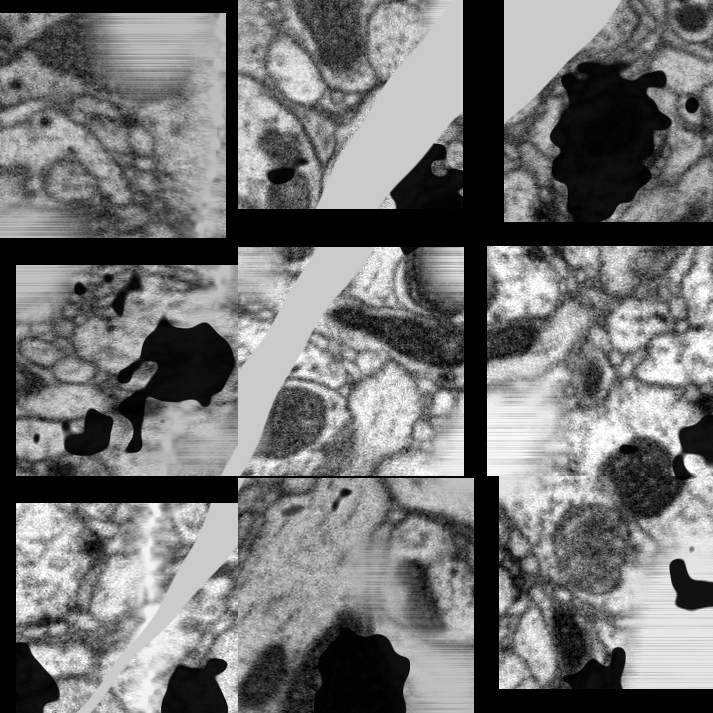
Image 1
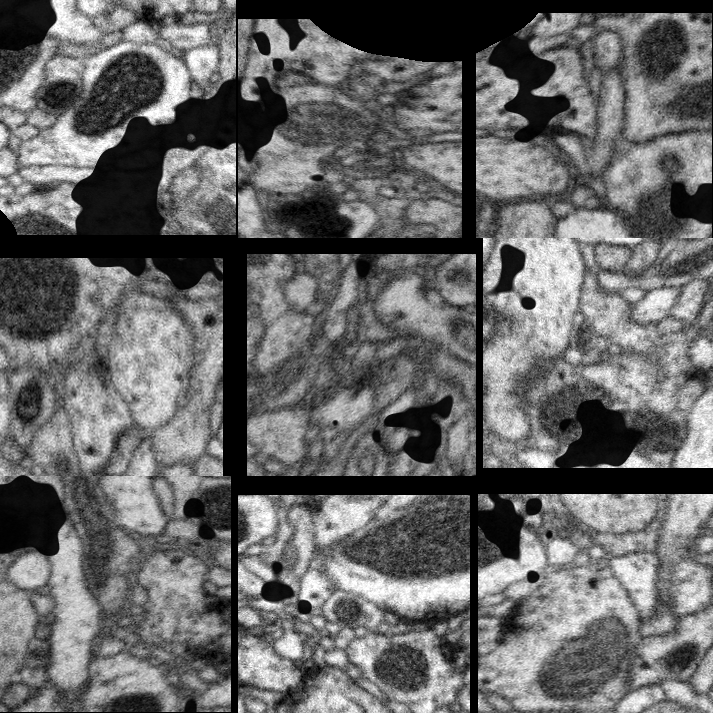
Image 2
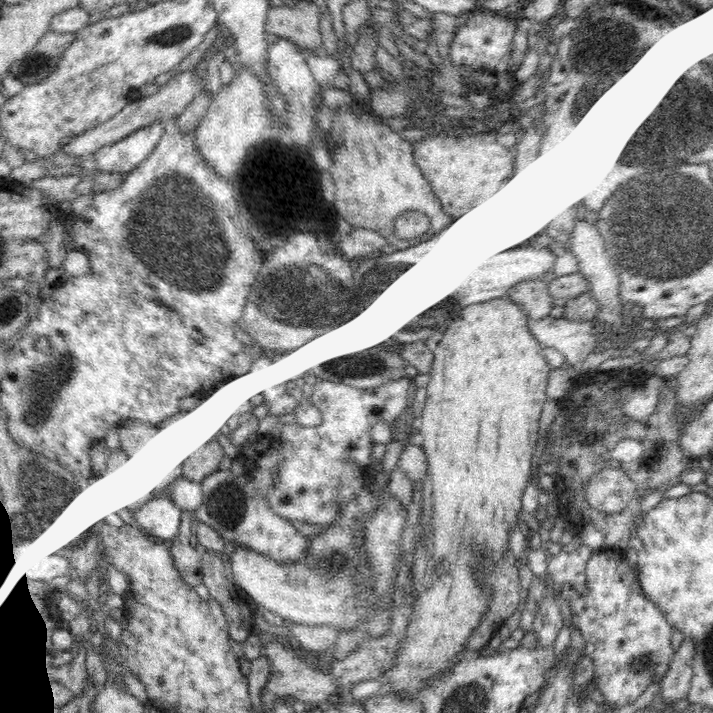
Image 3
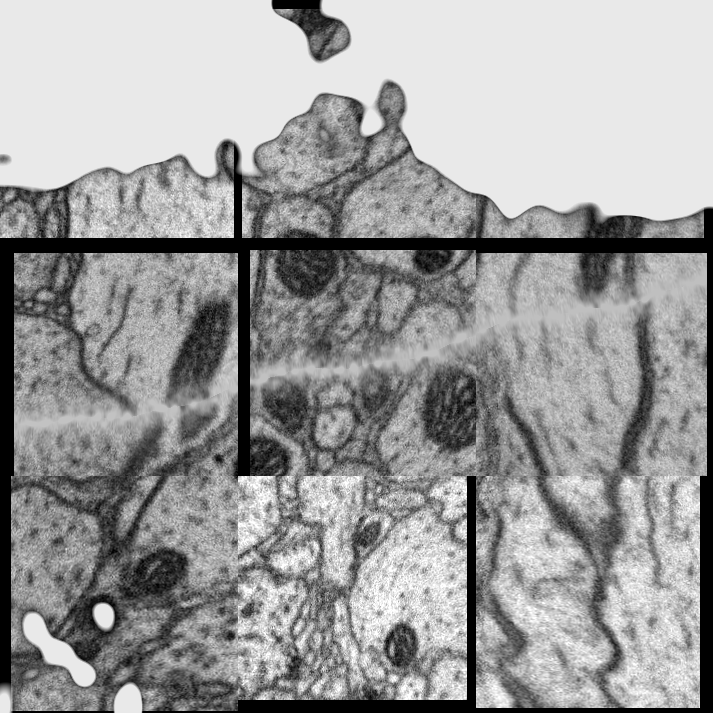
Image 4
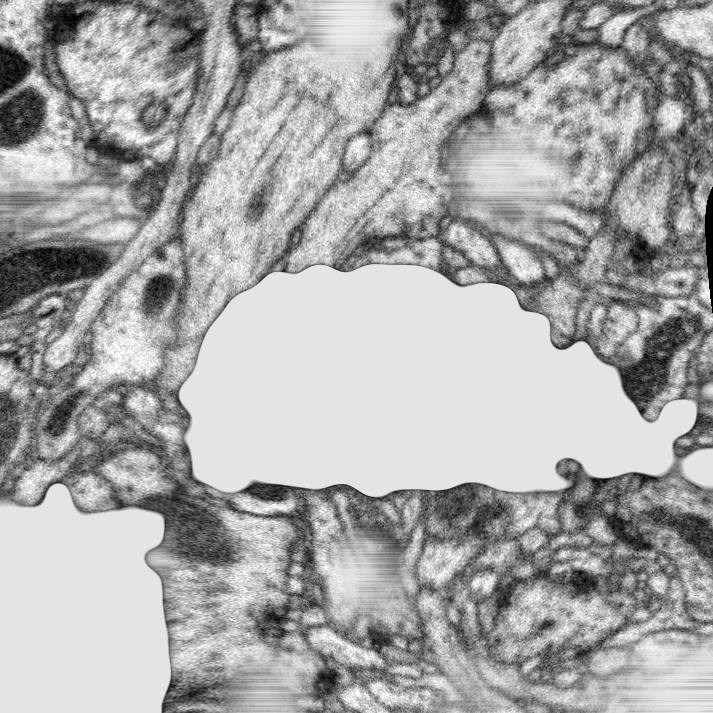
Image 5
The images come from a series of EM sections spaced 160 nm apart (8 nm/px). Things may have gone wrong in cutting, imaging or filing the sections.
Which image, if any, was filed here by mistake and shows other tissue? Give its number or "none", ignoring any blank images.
4

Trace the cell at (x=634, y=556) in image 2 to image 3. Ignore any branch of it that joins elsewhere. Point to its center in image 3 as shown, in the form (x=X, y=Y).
(x=616, y=623)

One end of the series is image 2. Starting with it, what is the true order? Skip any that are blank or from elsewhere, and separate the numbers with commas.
2, 3, 5, 1

